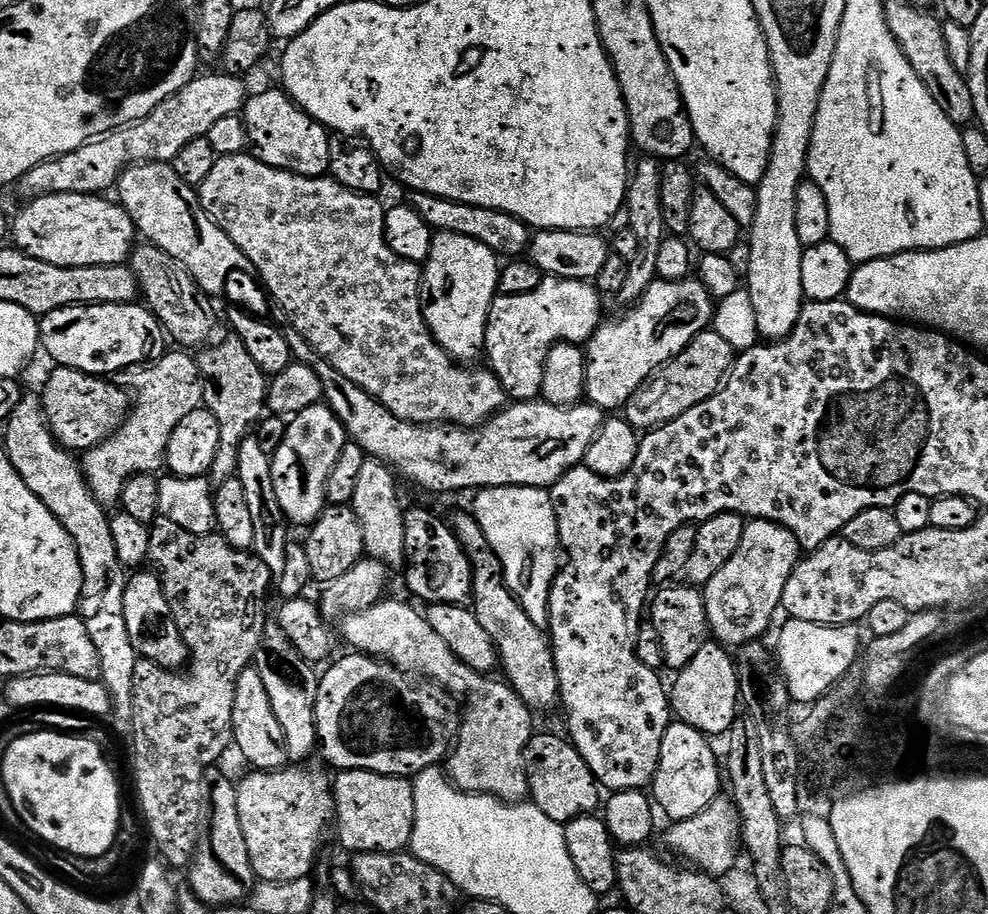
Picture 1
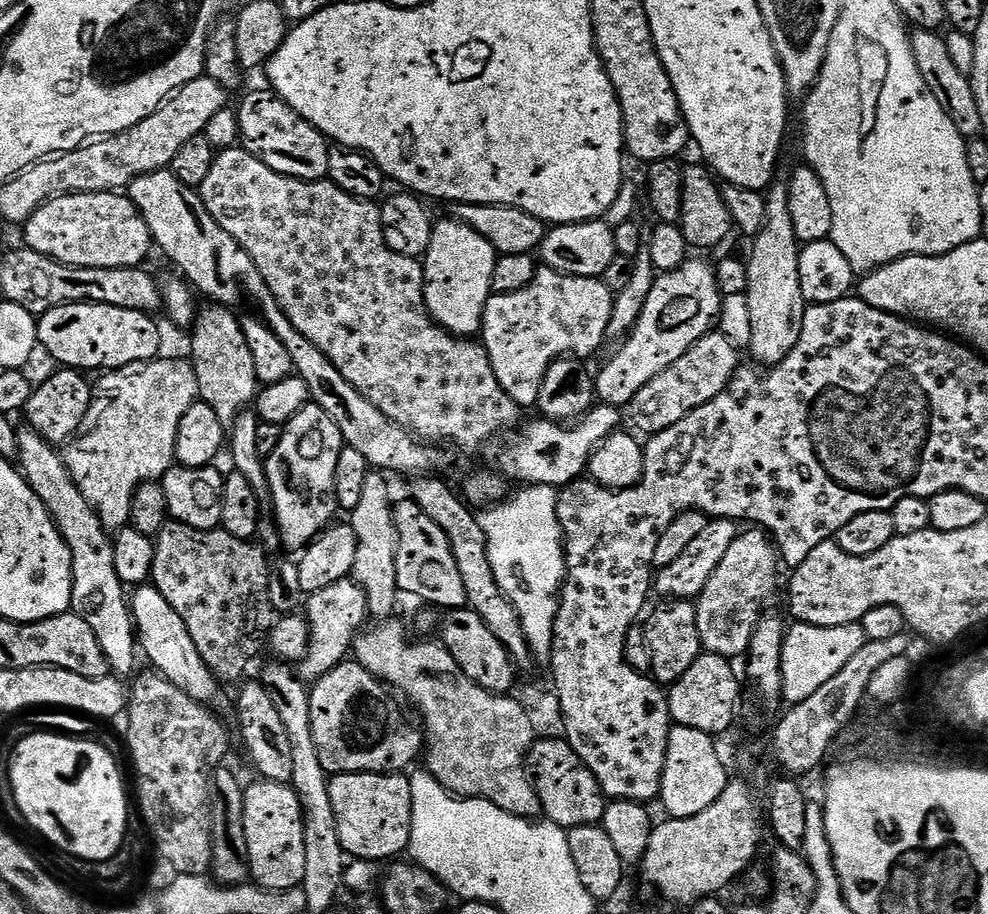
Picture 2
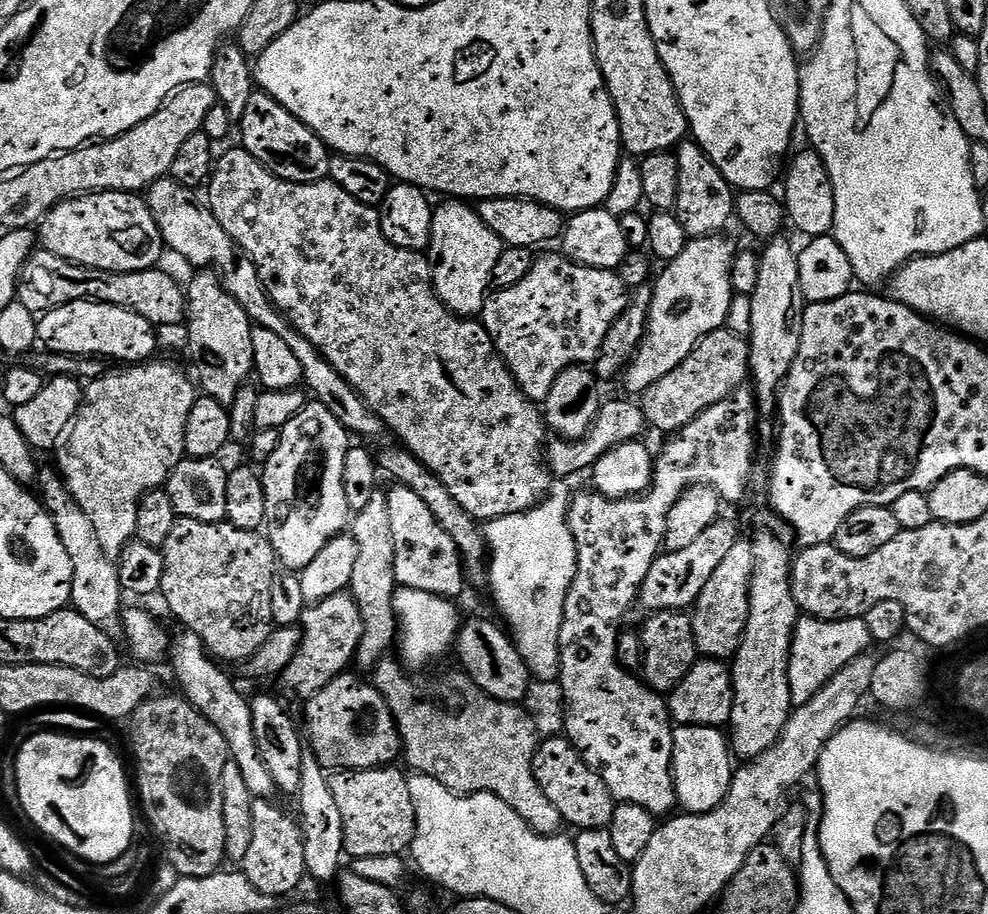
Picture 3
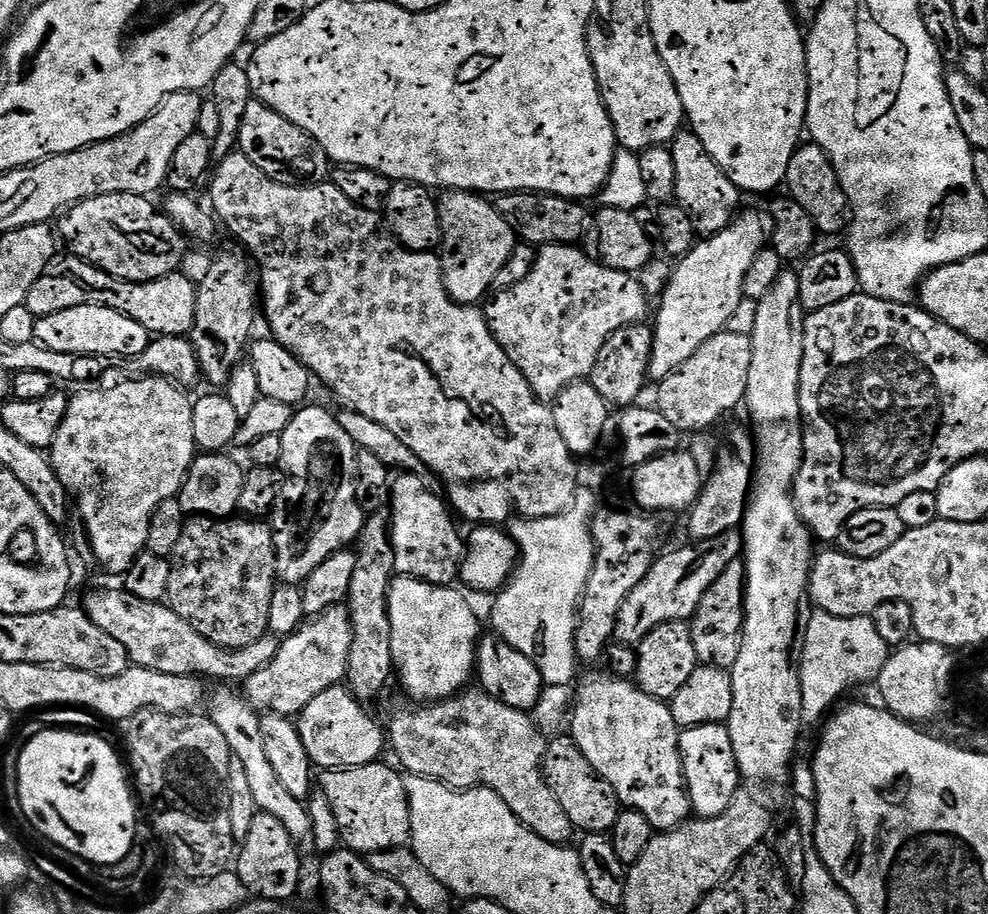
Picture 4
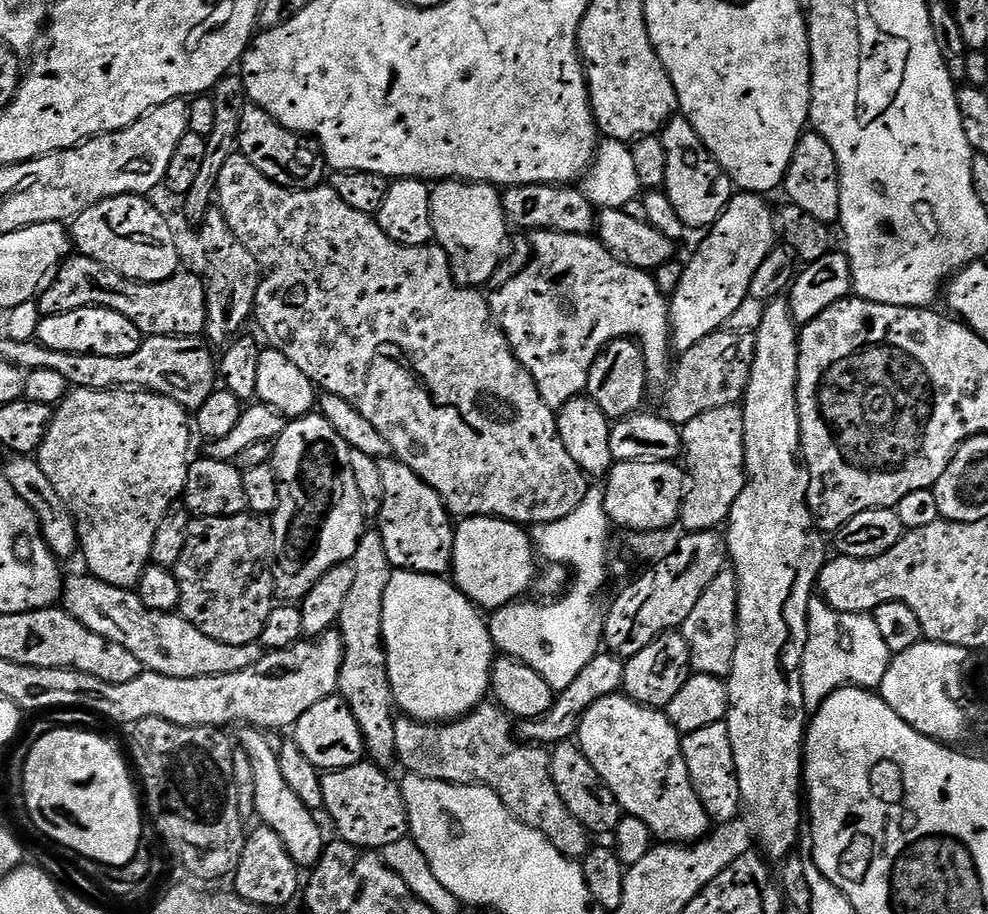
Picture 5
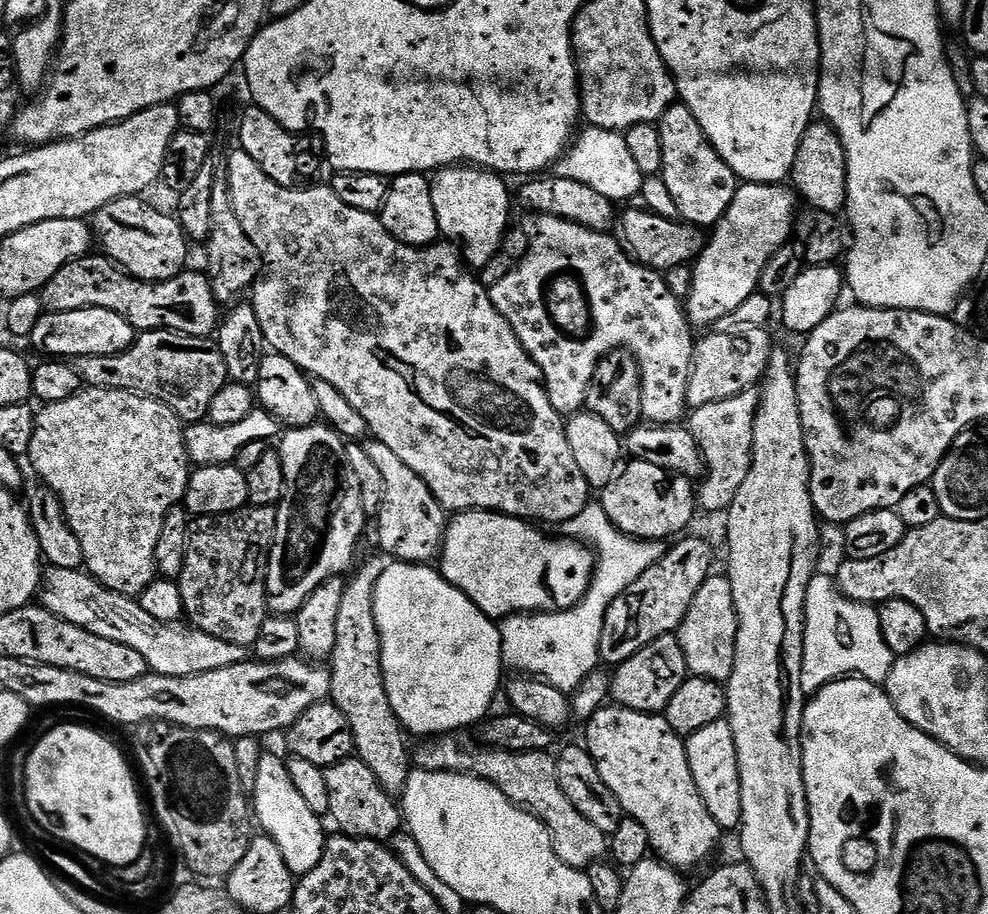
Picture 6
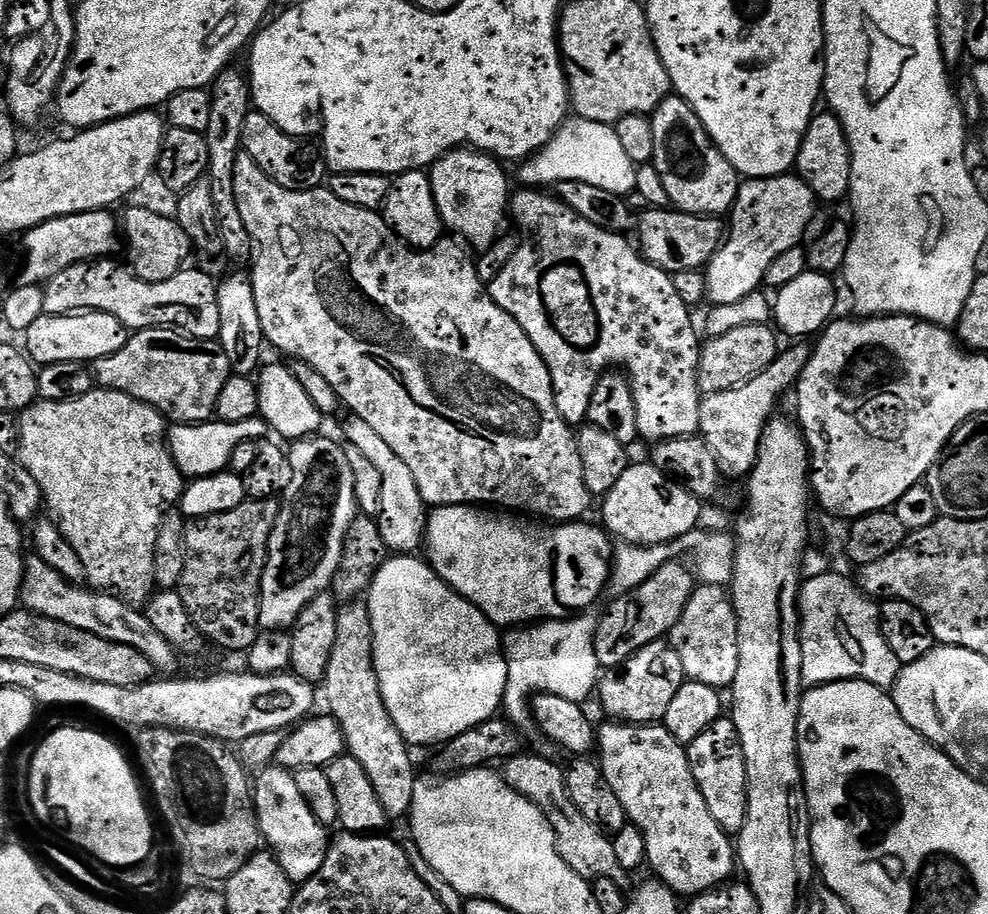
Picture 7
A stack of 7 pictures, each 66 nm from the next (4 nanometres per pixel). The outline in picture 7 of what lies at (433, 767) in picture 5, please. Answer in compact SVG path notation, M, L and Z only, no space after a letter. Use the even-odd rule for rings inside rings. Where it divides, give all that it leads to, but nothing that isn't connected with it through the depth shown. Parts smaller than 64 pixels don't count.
M521 754L511 756L503 761L502 775L504 780L518 794L522 794L530 802L534 802L546 814L550 826L554 830L554 838L558 846L558 854L562 854L562 862L570 866L579 876L586 881L593 881L596 877L610 878L610 882L618 882L618 886L623 889L629 887L630 873L622 866L618 866L618 858L614 855L614 846L609 833L603 832L574 802L570 802L568 791L566 790L565 769L559 768L552 760L547 760L544 756L528 756Z

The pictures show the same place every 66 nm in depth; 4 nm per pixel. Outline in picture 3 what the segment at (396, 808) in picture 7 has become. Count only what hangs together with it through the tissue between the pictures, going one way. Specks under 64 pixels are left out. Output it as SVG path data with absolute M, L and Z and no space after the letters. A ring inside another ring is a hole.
M378 494L374 502L366 506L366 510L355 513L350 524L350 535L358 542L358 562L354 565L354 578L350 589L352 596L362 610L364 633L362 642L356 651L355 667L375 669L381 660L389 655L388 647L398 640L398 621L396 619L396 594L398 585L394 574L396 547L394 546L394 530L390 522L388 501Z

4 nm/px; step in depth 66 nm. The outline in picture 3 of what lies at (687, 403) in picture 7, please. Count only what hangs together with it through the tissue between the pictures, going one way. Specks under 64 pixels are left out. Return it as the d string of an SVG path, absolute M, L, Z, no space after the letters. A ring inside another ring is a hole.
M562 254L537 255L530 274L526 274L518 286L493 291L484 301L482 323L494 342L496 353L504 360L518 387L529 400L543 402L564 370L576 364L588 366L595 361L610 326L614 326L629 303L630 289L624 284L619 271L582 266L567 260Z

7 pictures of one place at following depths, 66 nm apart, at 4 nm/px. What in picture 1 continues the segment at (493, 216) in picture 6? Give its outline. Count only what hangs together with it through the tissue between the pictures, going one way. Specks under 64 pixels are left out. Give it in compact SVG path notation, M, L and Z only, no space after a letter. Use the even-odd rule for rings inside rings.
M437 232L430 254L422 265L420 305L426 326L438 346L456 362L476 362L484 352L486 326L492 301L500 286L501 257L490 246L466 238L466 234Z

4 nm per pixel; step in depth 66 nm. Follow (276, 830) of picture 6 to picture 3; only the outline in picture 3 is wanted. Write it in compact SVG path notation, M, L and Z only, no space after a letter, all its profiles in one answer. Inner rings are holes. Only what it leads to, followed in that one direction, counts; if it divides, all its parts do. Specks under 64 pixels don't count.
M184 630L181 633L170 646L170 661L172 660L172 668L176 671L176 680L180 683L179 691L185 700L192 703L217 728L222 738L226 738L231 763L236 764L238 770L242 770L246 786L253 797L275 797L278 792L276 783L274 778L270 778L270 770L266 770L266 762L262 762L262 754L254 738L254 718L249 697L244 697L236 689L235 682L220 669L223 667L213 659L196 632Z

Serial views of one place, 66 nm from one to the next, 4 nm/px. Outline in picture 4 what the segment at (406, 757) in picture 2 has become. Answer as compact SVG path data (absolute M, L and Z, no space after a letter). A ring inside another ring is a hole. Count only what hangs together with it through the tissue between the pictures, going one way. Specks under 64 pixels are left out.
M335 684L330 690L322 690L322 694L318 694L318 698L314 698L314 702L310 702L310 706L303 708L295 721L295 726L300 732L302 746L306 746L306 754L317 769L331 770L366 766L377 763L383 757L380 755L386 752L385 725L379 724L364 708L367 708L365 701L358 699L344 684Z

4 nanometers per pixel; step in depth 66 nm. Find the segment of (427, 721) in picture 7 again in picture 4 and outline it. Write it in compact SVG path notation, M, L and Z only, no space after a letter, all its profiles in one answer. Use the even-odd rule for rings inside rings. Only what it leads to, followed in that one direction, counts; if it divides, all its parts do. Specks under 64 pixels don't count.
M397 575L392 582L392 588L388 592L388 613L390 614L390 650L392 651L392 666L395 675L400 676L400 684L408 691L407 695L417 702L435 702L437 700L448 700L458 692L463 692L469 687L468 679L473 679L476 670L476 645L482 639L480 624L476 621L476 612L468 605L468 600L459 592L459 587L447 584L431 584L416 580L412 576Z

